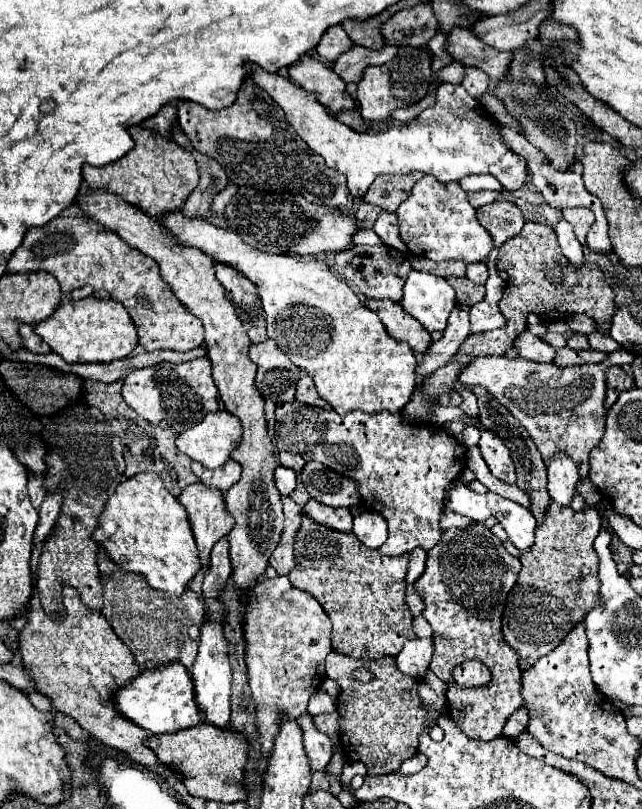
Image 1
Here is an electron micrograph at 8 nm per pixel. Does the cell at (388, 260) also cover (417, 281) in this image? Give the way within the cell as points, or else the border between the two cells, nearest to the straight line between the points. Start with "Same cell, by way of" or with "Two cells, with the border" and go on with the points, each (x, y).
Two cells, with the border (400, 302), (403, 298), (403, 287), (405, 286), (405, 281), (407, 280), (408, 274), (412, 271), (412, 269)

